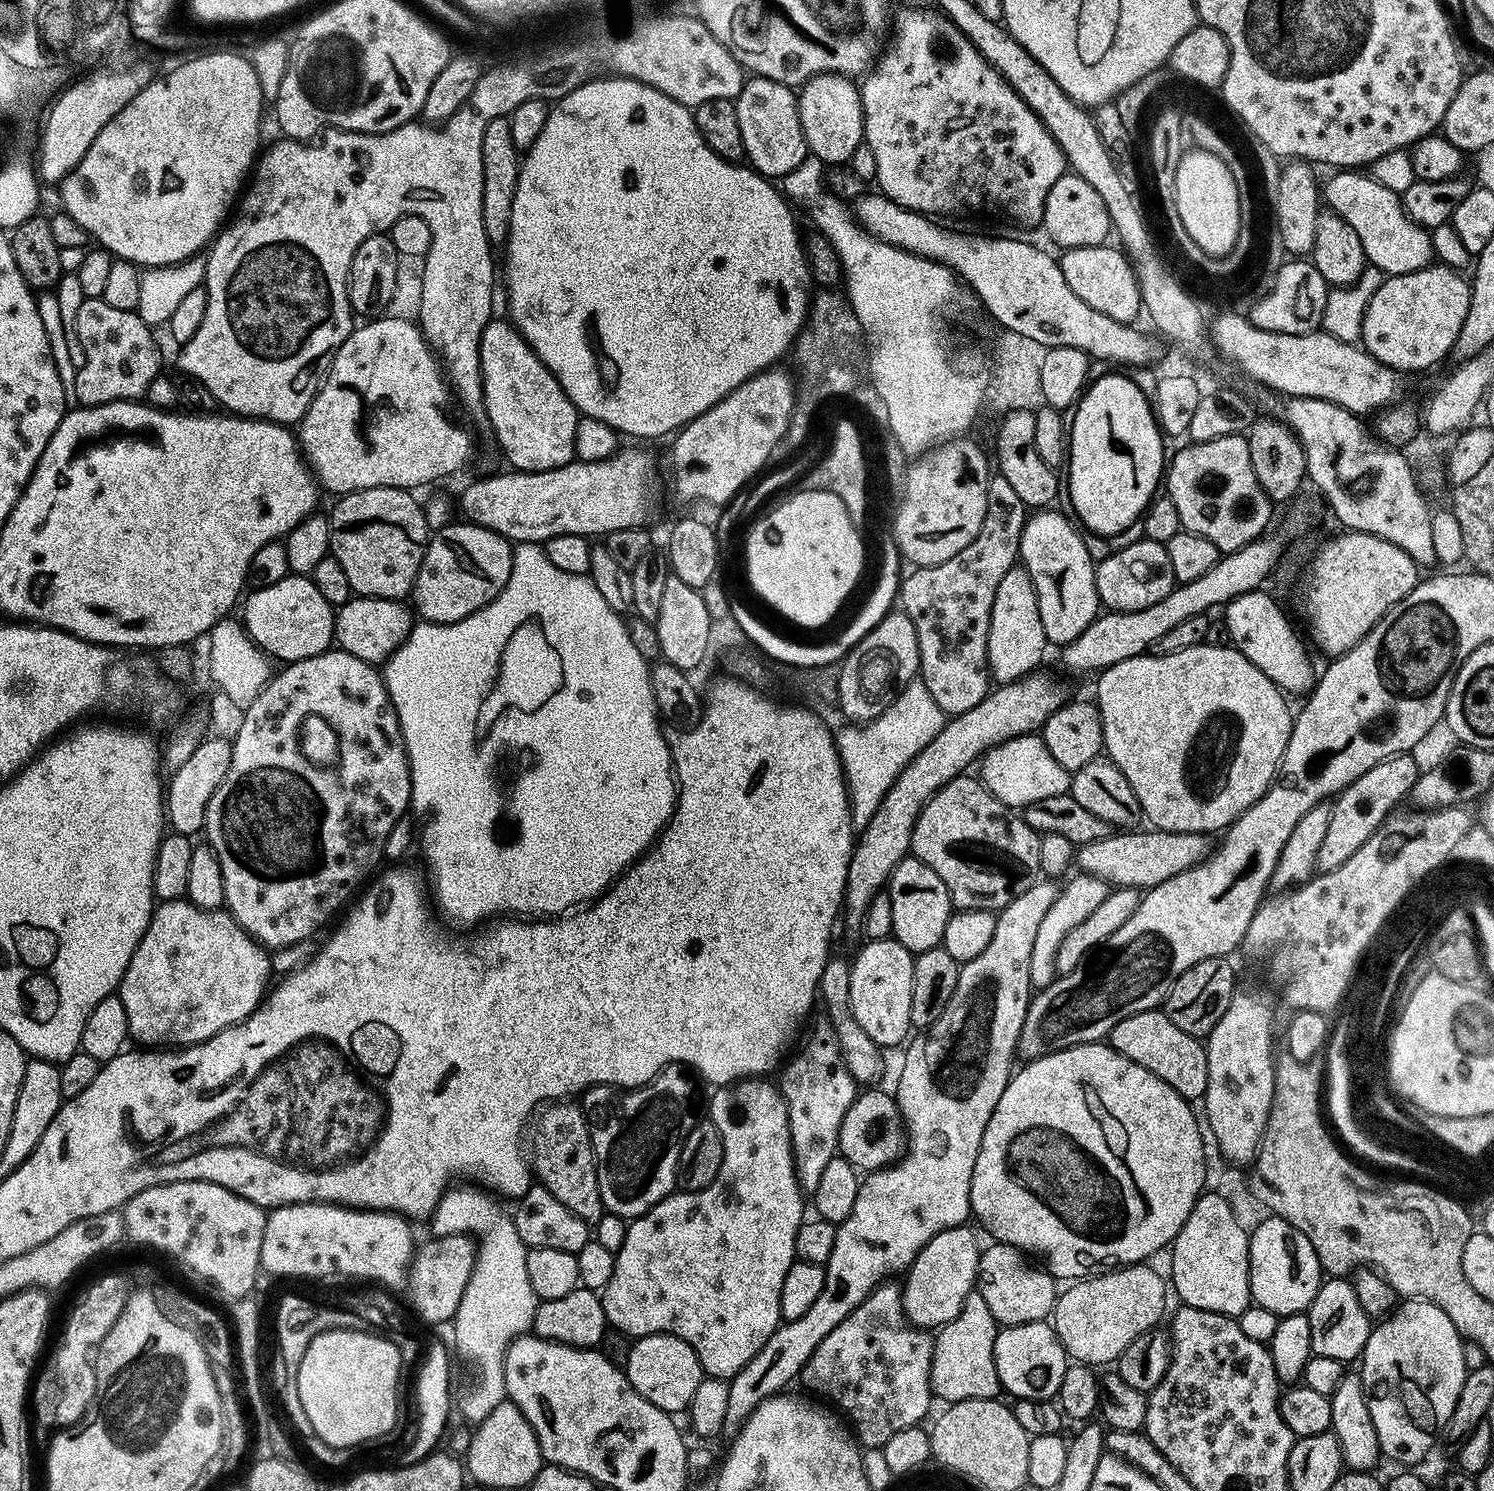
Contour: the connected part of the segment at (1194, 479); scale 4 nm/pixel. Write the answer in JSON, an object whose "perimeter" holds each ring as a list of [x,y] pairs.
{"perimeter":[[[1243,435],[1223,436],[1210,442],[1188,442],[1185,445],[1173,460],[1171,457],[1166,468],[1166,495],[1172,499],[1174,506],[1178,506],[1181,529],[1202,538],[1210,538],[1210,542],[1214,542],[1214,546],[1218,546],[1222,554],[1237,551],[1252,540],[1259,540],[1264,536],[1264,527],[1272,516],[1274,501],[1262,490],[1254,474],[1247,439]]]}

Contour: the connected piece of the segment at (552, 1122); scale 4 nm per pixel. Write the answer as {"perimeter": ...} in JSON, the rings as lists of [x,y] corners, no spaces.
{"perimeter":[[[566,1102],[561,1108],[552,1108],[552,1112],[544,1115],[544,1124],[540,1124],[540,1140],[532,1143],[530,1164],[536,1167],[539,1183],[566,1210],[578,1214],[589,1226],[595,1226],[606,1215],[602,1202],[602,1194],[598,1190],[598,1174],[596,1173],[596,1153],[592,1150],[592,1132],[588,1128],[586,1112],[576,1112]]]}

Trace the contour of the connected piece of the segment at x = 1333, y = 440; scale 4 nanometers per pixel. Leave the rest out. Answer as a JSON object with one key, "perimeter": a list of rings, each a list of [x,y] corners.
{"perimeter":[[[1293,396],[1283,402],[1285,404],[1282,419],[1295,432],[1306,454],[1307,479],[1328,499],[1337,522],[1341,524],[1339,527],[1350,532],[1365,532],[1378,538],[1386,538],[1386,542],[1394,542],[1398,550],[1406,550],[1406,554],[1410,554],[1410,558],[1418,566],[1437,563],[1432,529],[1434,512],[1433,509],[1428,509],[1428,504],[1416,485],[1416,476],[1412,473],[1413,465],[1409,463],[1405,453],[1400,450],[1395,452],[1395,447],[1381,442],[1372,432],[1368,433],[1360,421],[1363,419],[1357,413],[1334,402],[1305,396]]]}

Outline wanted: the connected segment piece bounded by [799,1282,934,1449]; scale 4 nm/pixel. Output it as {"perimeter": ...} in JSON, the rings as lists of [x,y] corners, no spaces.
{"perimeter":[[[885,1282],[866,1297],[862,1306],[855,1308],[841,1324],[830,1330],[830,1334],[826,1334],[826,1338],[822,1338],[818,1350],[814,1350],[810,1362],[806,1362],[800,1371],[799,1379],[804,1380],[810,1391],[833,1400],[848,1415],[847,1423],[855,1439],[865,1449],[883,1449],[884,1444],[898,1434],[898,1430],[917,1427],[920,1419],[927,1414],[928,1407],[934,1404],[930,1382],[933,1343],[933,1337],[925,1329],[908,1323],[904,1316],[901,1289],[897,1285],[895,1288],[892,1282]]]}

